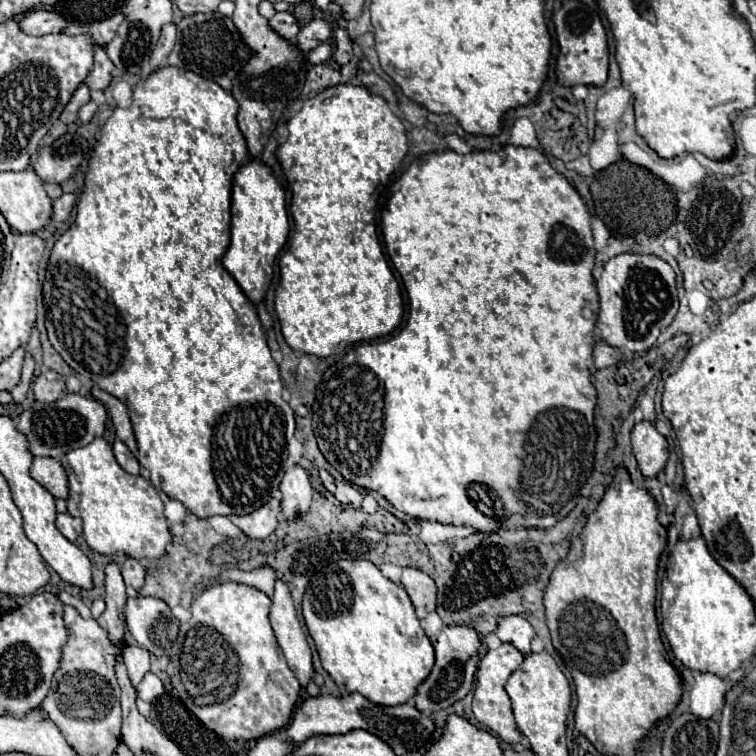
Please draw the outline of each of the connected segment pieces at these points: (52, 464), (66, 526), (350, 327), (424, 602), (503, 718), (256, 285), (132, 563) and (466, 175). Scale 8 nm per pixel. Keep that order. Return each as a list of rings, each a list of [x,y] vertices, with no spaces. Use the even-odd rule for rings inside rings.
[[[35,457],[31,477],[39,481],[53,497],[67,499],[67,471],[63,469],[61,461],[53,457]]]
[[[57,513],[57,529],[69,541],[75,541],[81,535],[81,519],[79,517],[71,517],[69,513]]]
[[[351,83],[327,87],[327,89],[319,91],[315,97],[307,99],[305,105],[301,107],[301,111],[291,117],[291,121],[287,123],[287,129],[289,129],[289,137],[279,147],[277,157],[279,157],[281,165],[283,165],[283,171],[287,175],[287,181],[291,183],[291,191],[293,191],[293,197],[291,197],[291,215],[293,215],[295,227],[293,227],[293,237],[289,241],[289,249],[285,249],[281,253],[281,257],[279,257],[279,285],[275,289],[275,311],[277,311],[277,317],[281,321],[283,337],[285,337],[287,345],[293,351],[309,353],[309,355],[317,355],[317,357],[329,357],[329,355],[337,353],[343,345],[351,345],[351,343],[357,343],[357,341],[385,337],[385,335],[389,335],[401,323],[401,317],[403,317],[403,299],[401,299],[399,283],[397,283],[395,275],[391,273],[391,269],[389,269],[389,265],[385,261],[385,255],[383,255],[381,245],[379,245],[375,223],[365,221],[363,215],[365,213],[375,213],[377,201],[375,201],[373,193],[375,193],[377,185],[385,185],[389,181],[389,175],[395,169],[399,169],[399,163],[407,155],[407,151],[409,151],[407,131],[405,131],[405,125],[401,123],[401,119],[389,109],[389,105],[387,105],[387,101],[383,97],[369,93],[363,85],[351,85]]]
[[[405,567],[401,583],[411,597],[415,613],[419,619],[423,619],[427,613],[435,611],[435,607],[437,607],[437,585],[427,573],[423,573],[419,569]]]
[[[503,643],[497,649],[489,649],[487,655],[479,663],[477,685],[475,685],[475,691],[473,691],[473,715],[475,715],[475,719],[481,725],[489,727],[489,731],[493,731],[497,737],[501,737],[509,745],[517,745],[523,739],[523,733],[515,725],[511,701],[509,701],[509,695],[505,691],[507,679],[513,675],[513,671],[519,669],[521,663],[523,663],[523,655],[509,643]]]
[[[249,157],[233,175],[231,187],[231,243],[223,257],[225,269],[233,275],[245,295],[259,303],[265,297],[273,279],[273,265],[289,235],[289,217],[285,189],[273,175],[273,169],[263,161]]]
[[[127,559],[121,567],[121,575],[125,579],[127,585],[131,585],[135,591],[139,591],[143,587],[143,581],[145,581],[145,569],[141,565],[141,561],[137,559]]]
[[[507,145],[503,147],[499,153],[493,151],[481,151],[481,153],[467,153],[467,155],[459,155],[455,151],[445,151],[445,153],[431,153],[431,155],[423,155],[419,159],[415,159],[411,163],[411,167],[395,181],[395,193],[389,199],[389,211],[383,213],[383,237],[385,237],[385,245],[387,245],[387,253],[395,265],[395,269],[399,271],[399,275],[403,277],[407,295],[409,295],[409,319],[407,325],[403,327],[401,333],[383,339],[383,341],[367,341],[367,343],[359,343],[357,347],[353,347],[341,361],[337,361],[335,365],[331,365],[321,381],[321,389],[317,389],[317,399],[313,403],[313,431],[319,443],[319,449],[323,453],[323,457],[353,485],[371,489],[375,493],[379,493],[381,497],[385,497],[395,509],[407,513],[413,519],[427,519],[427,521],[437,521],[443,525],[467,525],[473,527],[475,531],[483,531],[483,533],[495,533],[499,529],[519,529],[519,527],[527,527],[527,529],[551,529],[555,523],[559,523],[563,517],[569,515],[569,511],[573,511],[573,507],[577,505],[577,501],[581,499],[579,489],[583,485],[583,461],[585,461],[585,481],[589,479],[591,471],[593,471],[593,461],[595,461],[595,441],[597,441],[597,429],[595,429],[595,403],[597,403],[597,391],[591,383],[591,367],[593,367],[593,329],[595,329],[595,321],[597,321],[597,311],[599,311],[599,297],[597,297],[597,287],[595,287],[595,279],[593,279],[593,265],[595,265],[595,247],[593,247],[593,237],[591,237],[591,215],[587,211],[587,205],[583,203],[581,195],[569,185],[569,181],[559,175],[547,161],[547,157],[543,157],[543,153],[539,149],[531,149],[531,147],[513,147]],[[375,431],[383,431],[381,435],[381,443],[377,449],[377,457],[375,457]],[[529,473],[529,477],[523,477],[523,501],[521,501],[521,475]]]

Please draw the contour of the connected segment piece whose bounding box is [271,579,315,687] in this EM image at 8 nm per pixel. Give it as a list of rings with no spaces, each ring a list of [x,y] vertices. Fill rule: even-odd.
[[[277,579],[273,607],[271,607],[271,625],[277,637],[279,647],[287,659],[289,669],[295,673],[299,683],[305,687],[313,679],[313,663],[311,649],[297,619],[297,611],[291,599],[291,593],[283,581]]]

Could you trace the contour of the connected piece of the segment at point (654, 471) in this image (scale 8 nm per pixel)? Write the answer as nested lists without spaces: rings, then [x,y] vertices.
[[[641,421],[631,433],[631,443],[641,475],[657,477],[665,469],[669,459],[667,439],[655,429],[655,425],[651,425],[649,421]]]

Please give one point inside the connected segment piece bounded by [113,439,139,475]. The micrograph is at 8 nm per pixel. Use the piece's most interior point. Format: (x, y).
(124, 457)

